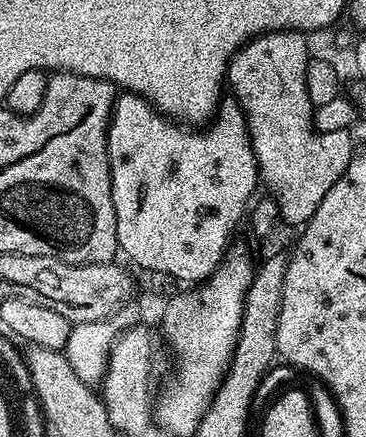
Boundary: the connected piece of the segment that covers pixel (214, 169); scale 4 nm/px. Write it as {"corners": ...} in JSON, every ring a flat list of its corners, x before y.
{"corners":[[122,92,114,100,110,129,106,131,106,144,119,251,123,255,127,254,142,272,168,272,182,284,205,283,226,257,231,245,230,237,238,221,241,218,243,221,255,197,254,189,260,186,258,161,250,143,242,107,233,97,223,97,209,125,205,128,191,128,167,118,139,94]]}

